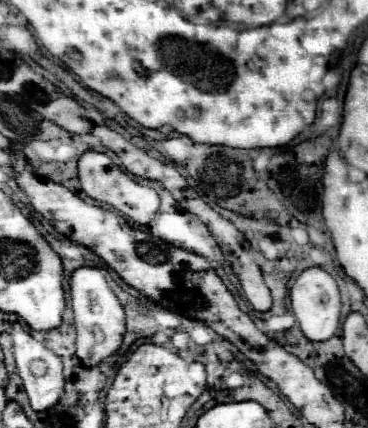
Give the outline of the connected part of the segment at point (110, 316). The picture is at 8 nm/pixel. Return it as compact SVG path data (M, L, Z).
M80 267L74 271L70 281L72 309L74 309L74 327L76 327L76 357L84 367L96 367L106 357L114 355L126 333L126 315L116 297L108 287L108 281L98 267Z

